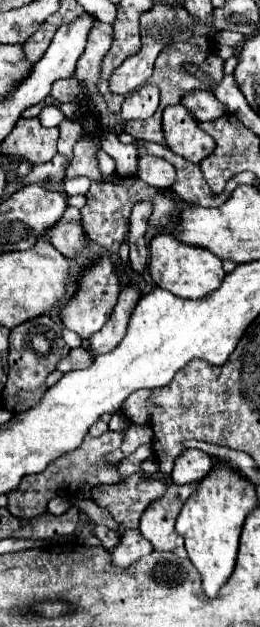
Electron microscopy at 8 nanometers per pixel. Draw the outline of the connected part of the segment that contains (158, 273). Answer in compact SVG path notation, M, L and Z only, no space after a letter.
M163 233L149 243L149 275L157 287L171 291L177 297L205 297L221 285L225 271L223 263L211 251L183 245L173 235Z

